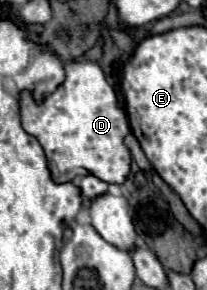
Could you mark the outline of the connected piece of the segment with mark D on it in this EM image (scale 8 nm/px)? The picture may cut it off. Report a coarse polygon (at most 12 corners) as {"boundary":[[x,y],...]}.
{"boundary":[[63,61],[43,101],[21,91],[23,129],[55,183],[123,185],[131,129],[97,63]]}

